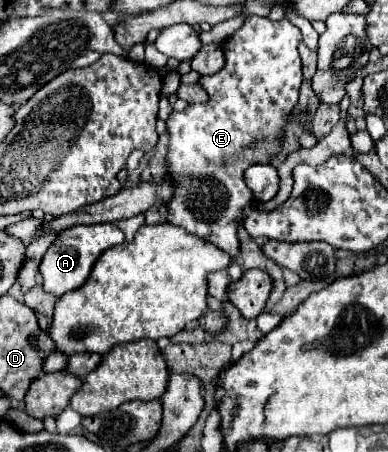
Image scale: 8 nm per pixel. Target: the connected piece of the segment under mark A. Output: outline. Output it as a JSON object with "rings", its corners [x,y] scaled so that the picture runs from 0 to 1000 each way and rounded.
{"rings":[[[209,496],[209,500],[188,500],[152,513],[147,531],[126,544],[101,588],[101,602],[111,611],[111,642],[152,659],[193,637],[209,637],[224,624],[224,611],[235,606],[235,593],[250,580],[250,571],[276,549],[302,544],[317,531],[322,522],[302,496],[229,496],[229,500]]]}

